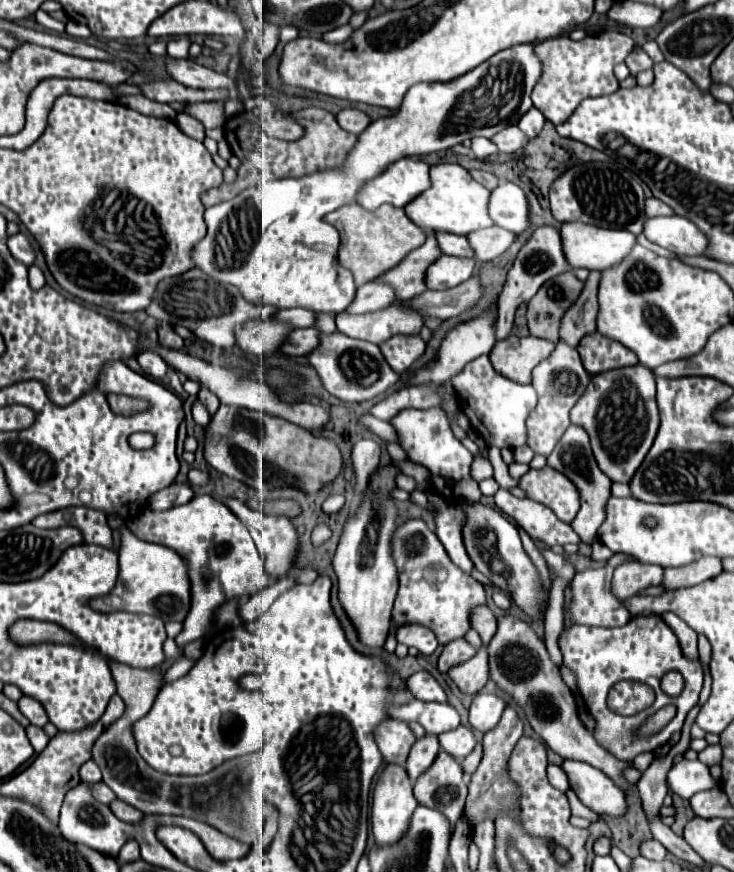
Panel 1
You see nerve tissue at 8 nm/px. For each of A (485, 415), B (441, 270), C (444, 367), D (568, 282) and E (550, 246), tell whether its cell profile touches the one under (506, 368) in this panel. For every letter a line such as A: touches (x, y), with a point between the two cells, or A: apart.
A: touches (504, 375)
B: apart
C: touches (492, 348)
D: touches (544, 338)
E: touches (505, 338)

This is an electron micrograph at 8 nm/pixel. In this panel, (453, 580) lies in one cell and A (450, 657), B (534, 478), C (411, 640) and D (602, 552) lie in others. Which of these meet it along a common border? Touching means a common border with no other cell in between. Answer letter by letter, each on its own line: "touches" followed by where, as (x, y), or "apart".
A: touches (454, 638)
B: apart
C: touches (424, 626)
D: apart

